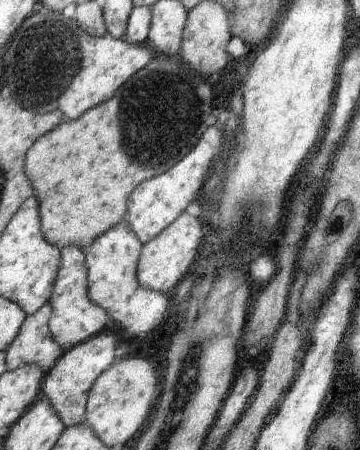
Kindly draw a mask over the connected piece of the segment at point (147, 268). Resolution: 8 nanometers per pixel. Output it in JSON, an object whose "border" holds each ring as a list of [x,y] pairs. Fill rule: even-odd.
{"border":[[[182,213],[173,224],[162,229],[162,232],[158,233],[158,236],[154,237],[150,243],[144,244],[137,272],[141,285],[161,293],[168,291],[184,275],[184,269],[188,269],[188,265],[194,261],[202,237],[204,233],[200,223],[192,219],[190,215]]]}

